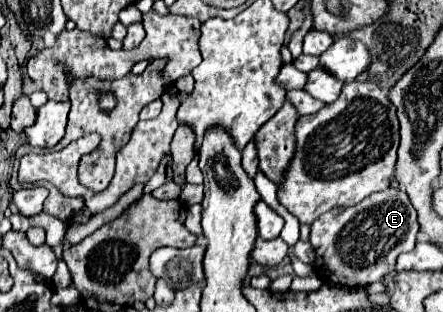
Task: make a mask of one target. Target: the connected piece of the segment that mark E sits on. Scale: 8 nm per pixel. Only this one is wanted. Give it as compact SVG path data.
M389 187L387 191L371 193L355 207L347 207L337 215L321 215L311 225L309 241L315 249L313 271L323 283L349 289L383 281L389 273L395 273L399 253L415 247L417 231L417 211L403 191Z

